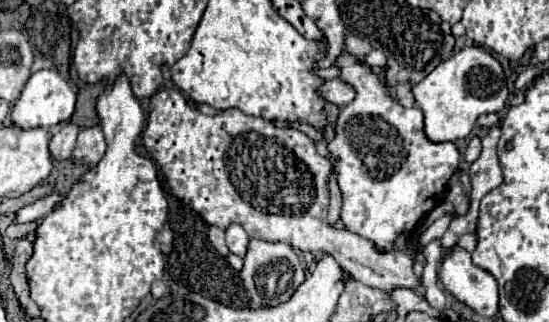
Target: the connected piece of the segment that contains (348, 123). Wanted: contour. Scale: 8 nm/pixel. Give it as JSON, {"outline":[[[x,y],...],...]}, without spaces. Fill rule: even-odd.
{"outline":[[[341,53],[333,65],[341,69],[339,79],[355,89],[355,99],[341,107],[335,137],[327,143],[343,195],[341,223],[369,239],[375,249],[403,251],[419,221],[443,201],[445,185],[459,165],[459,151],[449,141],[431,143],[423,133],[421,111],[395,103],[389,87],[365,61]]]}

